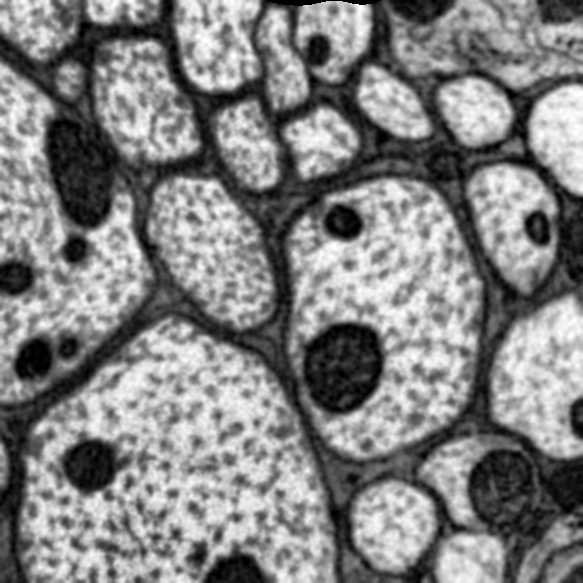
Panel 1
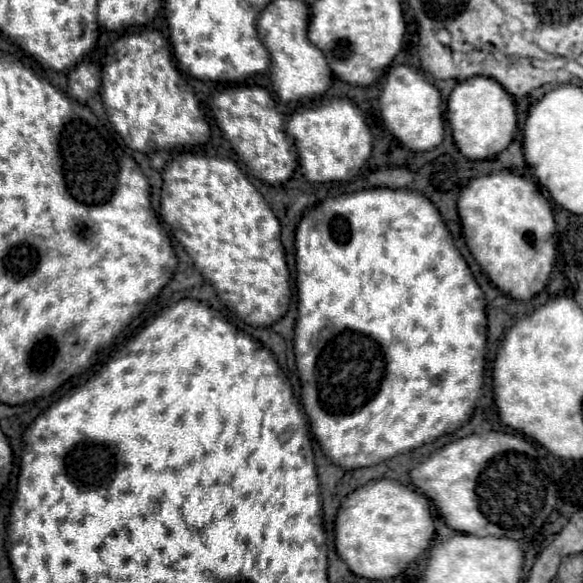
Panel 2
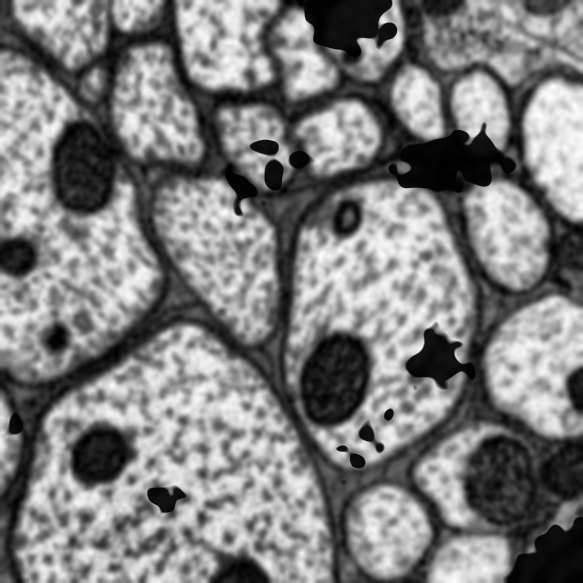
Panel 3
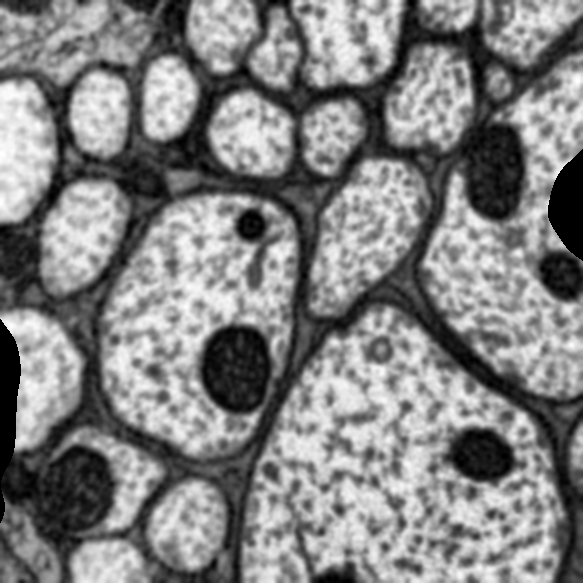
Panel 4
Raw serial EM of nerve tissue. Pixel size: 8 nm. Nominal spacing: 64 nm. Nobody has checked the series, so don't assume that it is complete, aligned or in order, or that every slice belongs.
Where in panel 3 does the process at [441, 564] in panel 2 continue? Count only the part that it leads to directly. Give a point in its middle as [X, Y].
[471, 571]

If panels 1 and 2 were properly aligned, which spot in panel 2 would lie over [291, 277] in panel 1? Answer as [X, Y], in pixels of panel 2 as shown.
[298, 275]

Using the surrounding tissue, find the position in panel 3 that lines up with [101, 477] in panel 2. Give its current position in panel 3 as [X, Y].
[107, 468]

